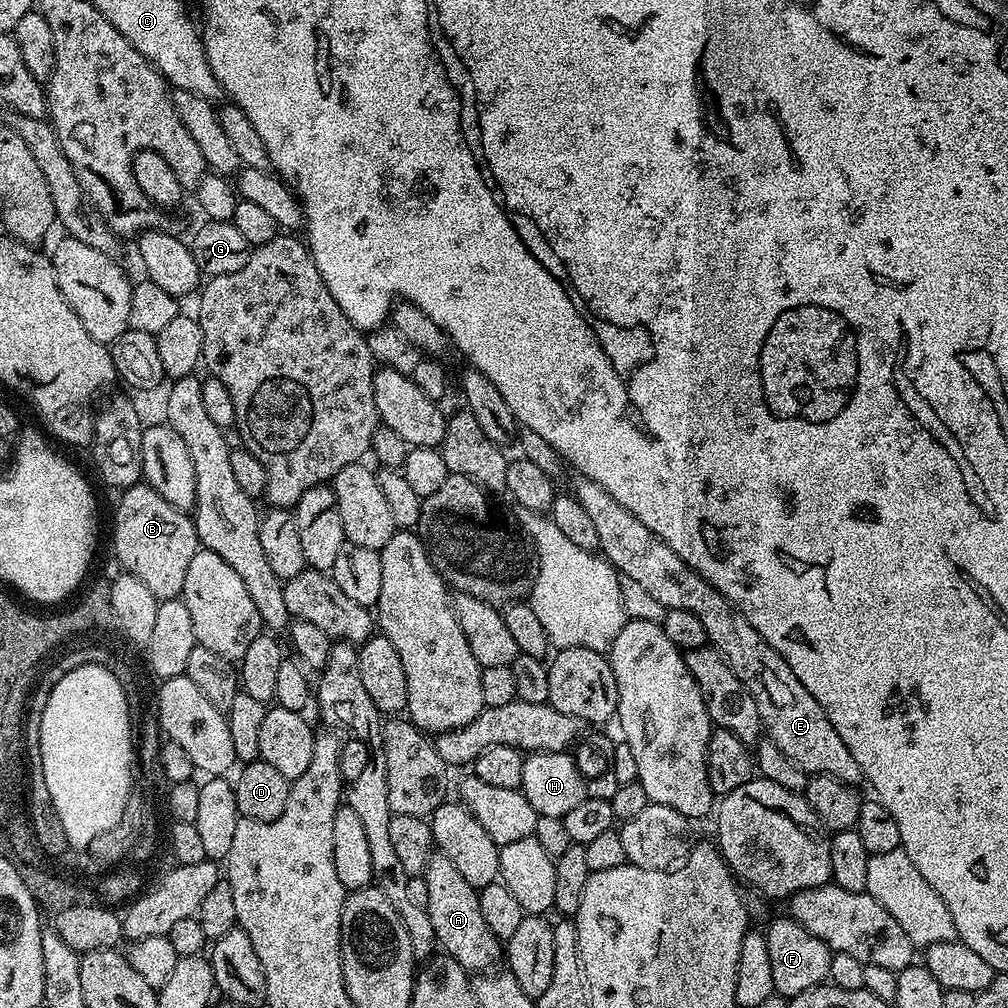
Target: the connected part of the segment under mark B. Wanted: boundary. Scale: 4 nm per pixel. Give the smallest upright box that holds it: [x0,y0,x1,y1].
[116,486,198,600]

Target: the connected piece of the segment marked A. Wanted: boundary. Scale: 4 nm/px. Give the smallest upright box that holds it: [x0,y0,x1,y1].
[424,854,502,974]

